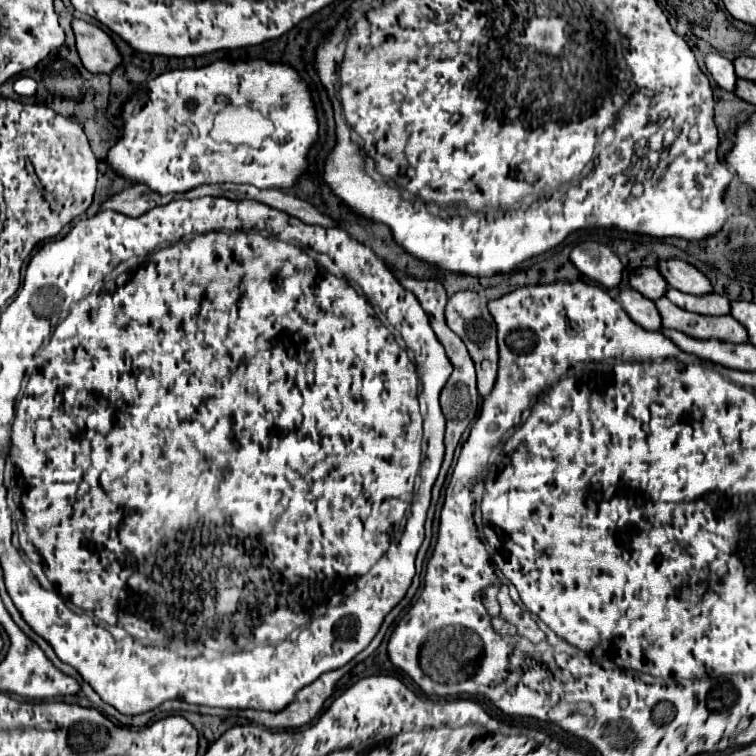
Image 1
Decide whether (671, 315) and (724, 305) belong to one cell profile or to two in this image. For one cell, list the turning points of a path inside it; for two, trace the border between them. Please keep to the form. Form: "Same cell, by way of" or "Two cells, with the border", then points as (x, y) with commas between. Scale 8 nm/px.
Two cells, with the border (667, 297), (670, 302), (684, 310), (688, 310), (688, 312), (713, 317), (731, 315)

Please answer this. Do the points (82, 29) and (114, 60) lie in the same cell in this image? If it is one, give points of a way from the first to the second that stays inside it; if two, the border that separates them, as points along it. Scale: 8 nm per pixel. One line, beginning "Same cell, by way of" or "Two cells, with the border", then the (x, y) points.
Same cell, by way of (98, 40)

